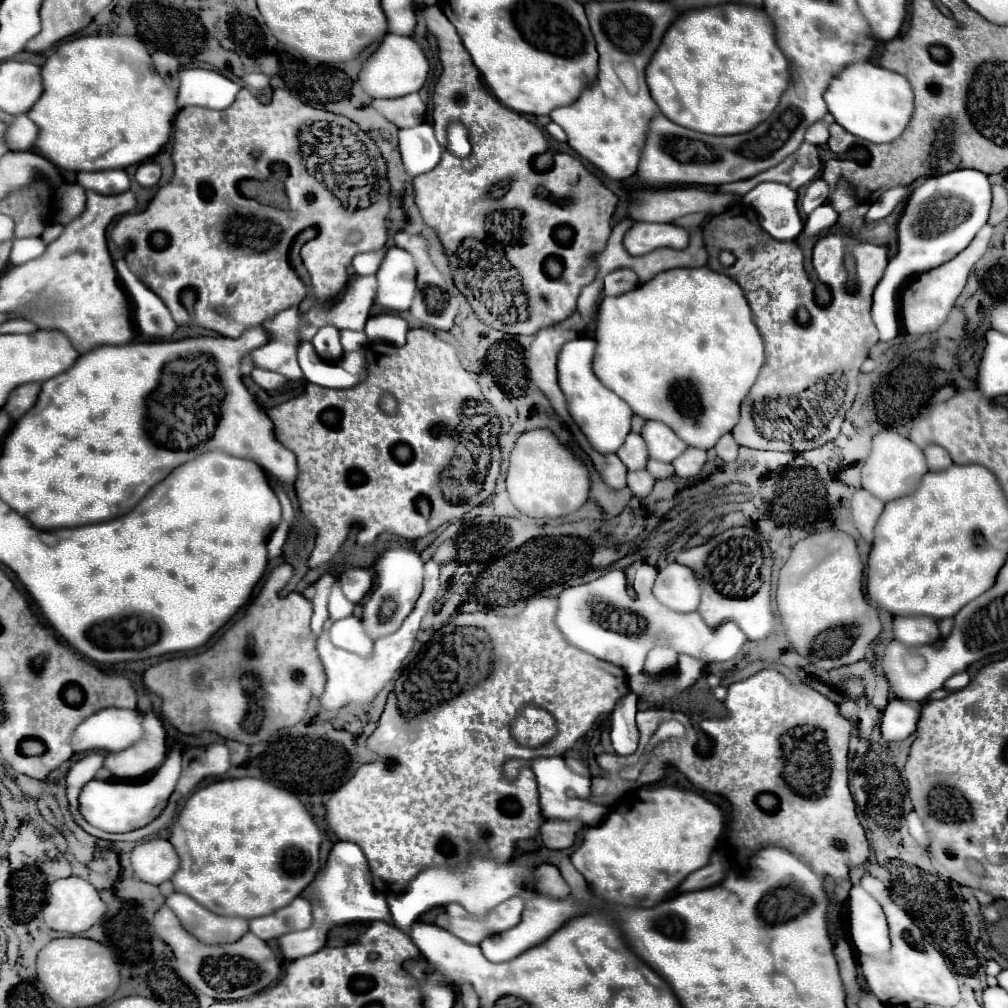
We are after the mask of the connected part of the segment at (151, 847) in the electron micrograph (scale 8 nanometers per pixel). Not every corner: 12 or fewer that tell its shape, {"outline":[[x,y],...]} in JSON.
{"outline":[[167,839],[131,851],[137,879],[159,885],[177,871]]}

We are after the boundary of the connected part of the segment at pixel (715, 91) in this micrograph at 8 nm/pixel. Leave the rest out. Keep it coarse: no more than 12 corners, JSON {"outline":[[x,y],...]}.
{"outline":[[685,11],[645,69],[673,123],[751,131],[787,89],[767,13]]}

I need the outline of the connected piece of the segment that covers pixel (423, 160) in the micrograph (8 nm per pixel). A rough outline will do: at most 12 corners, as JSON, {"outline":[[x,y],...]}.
{"outline":[[433,127],[401,129],[399,153],[411,177],[441,159]]}

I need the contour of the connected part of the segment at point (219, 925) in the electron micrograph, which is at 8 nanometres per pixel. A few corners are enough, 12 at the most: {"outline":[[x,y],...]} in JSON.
{"outline":[[189,895],[165,903],[201,943],[235,943],[245,919],[215,915]]}

